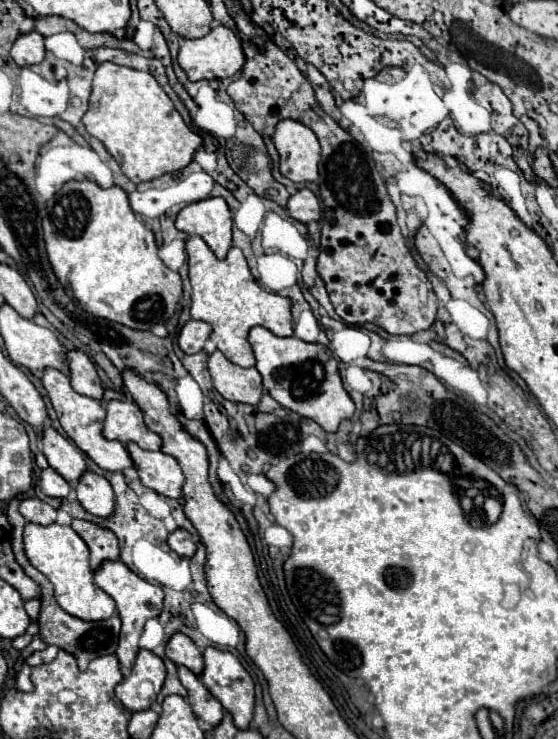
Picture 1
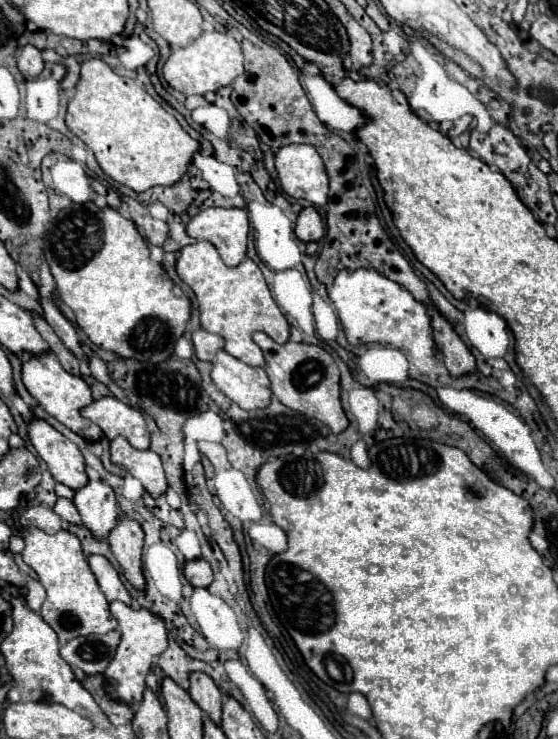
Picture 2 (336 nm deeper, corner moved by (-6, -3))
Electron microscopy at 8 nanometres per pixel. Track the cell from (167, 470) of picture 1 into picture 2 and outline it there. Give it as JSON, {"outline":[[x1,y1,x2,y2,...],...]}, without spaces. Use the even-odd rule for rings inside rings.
{"outline":[[124,437,114,439,110,445,110,451,112,451,112,463,128,469,136,479,140,479,144,489,152,497,160,497,166,493,168,483,166,483,162,461,158,453,150,449,138,451]]}

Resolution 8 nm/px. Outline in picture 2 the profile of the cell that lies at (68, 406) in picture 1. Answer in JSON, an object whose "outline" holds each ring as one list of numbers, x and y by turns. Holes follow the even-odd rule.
{"outline":[[42,353,42,355,24,355,22,357,24,363,24,371,22,371,22,381,28,389,28,393,38,401,38,405,52,417,56,417,62,425,66,425,70,431,74,431,76,435,88,439,88,441,100,441,104,437,102,429,98,425,88,425,88,421,82,417,82,409,86,405,92,403,92,391,86,385,86,381,82,377,74,377,70,375,58,361,58,357,54,353]]}

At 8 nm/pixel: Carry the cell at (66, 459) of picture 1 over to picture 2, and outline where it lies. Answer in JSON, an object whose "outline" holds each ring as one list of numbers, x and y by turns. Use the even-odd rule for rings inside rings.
{"outline":[[90,479,84,487,74,491,72,501,82,515,82,523,96,537,106,537,116,525,116,495,106,481]]}

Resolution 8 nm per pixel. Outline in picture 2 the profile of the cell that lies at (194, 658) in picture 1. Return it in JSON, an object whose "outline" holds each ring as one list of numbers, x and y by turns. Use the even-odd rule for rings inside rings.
{"outline":[[194,671,190,673,190,689,188,693,192,695,192,699,200,705,202,711,208,713,210,719,214,719,216,723,220,723,220,689,214,683,214,679,202,671]]}

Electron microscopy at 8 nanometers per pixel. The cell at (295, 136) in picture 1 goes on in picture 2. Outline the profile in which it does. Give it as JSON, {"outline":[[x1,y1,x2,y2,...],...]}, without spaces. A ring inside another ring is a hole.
{"outline":[[292,143,280,147,276,153,276,171,280,186,286,195,296,197,297,200,308,199,318,207,328,204,329,178,322,159,318,157,318,151,312,145]]}

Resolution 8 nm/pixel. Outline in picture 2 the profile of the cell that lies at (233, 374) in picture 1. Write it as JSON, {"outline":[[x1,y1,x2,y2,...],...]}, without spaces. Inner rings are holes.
{"outline":[[218,351,212,365,214,385,242,409,270,405,270,381,262,367,250,367,226,351]]}

